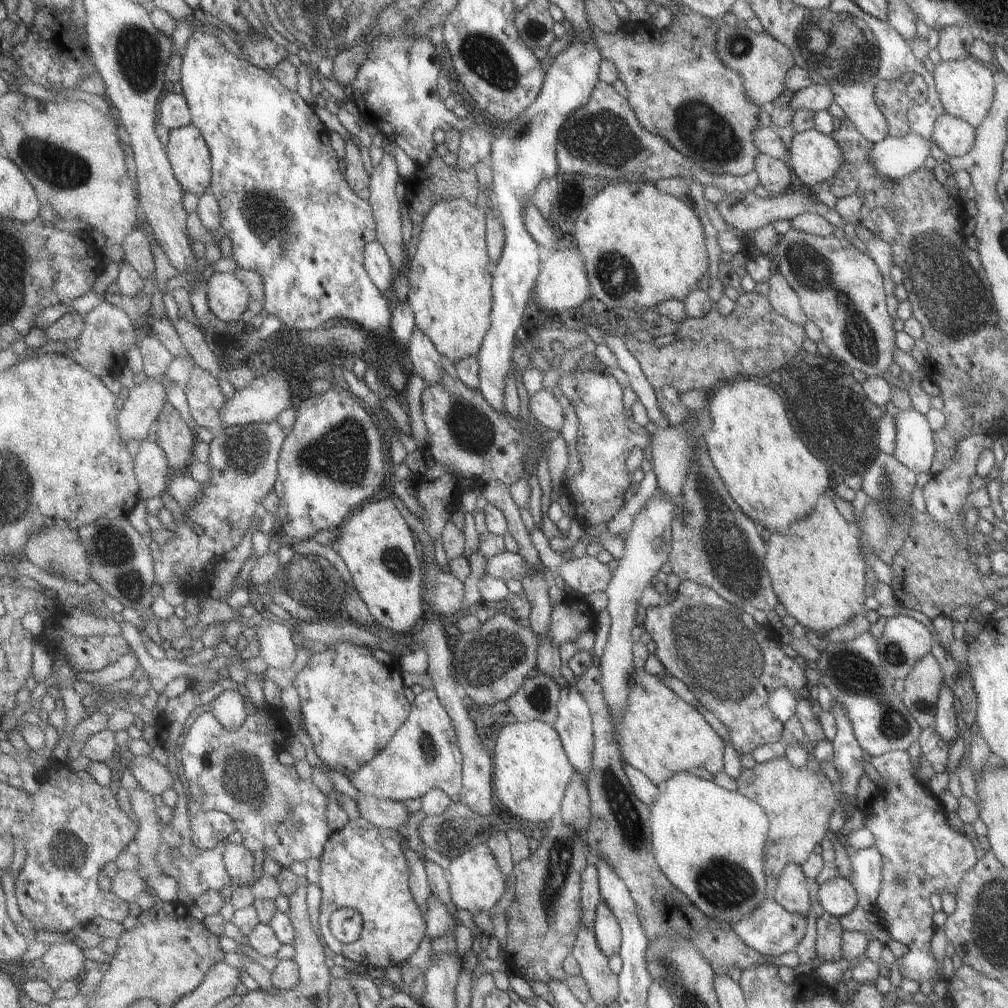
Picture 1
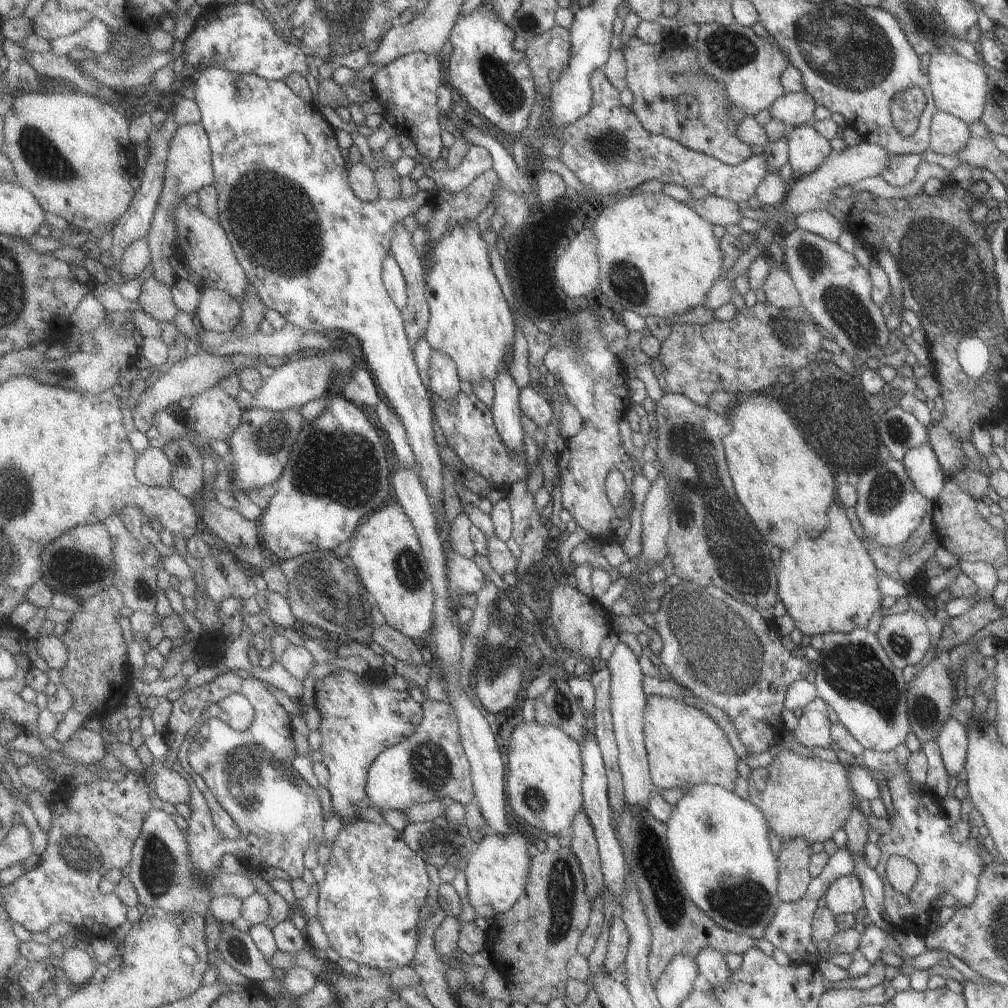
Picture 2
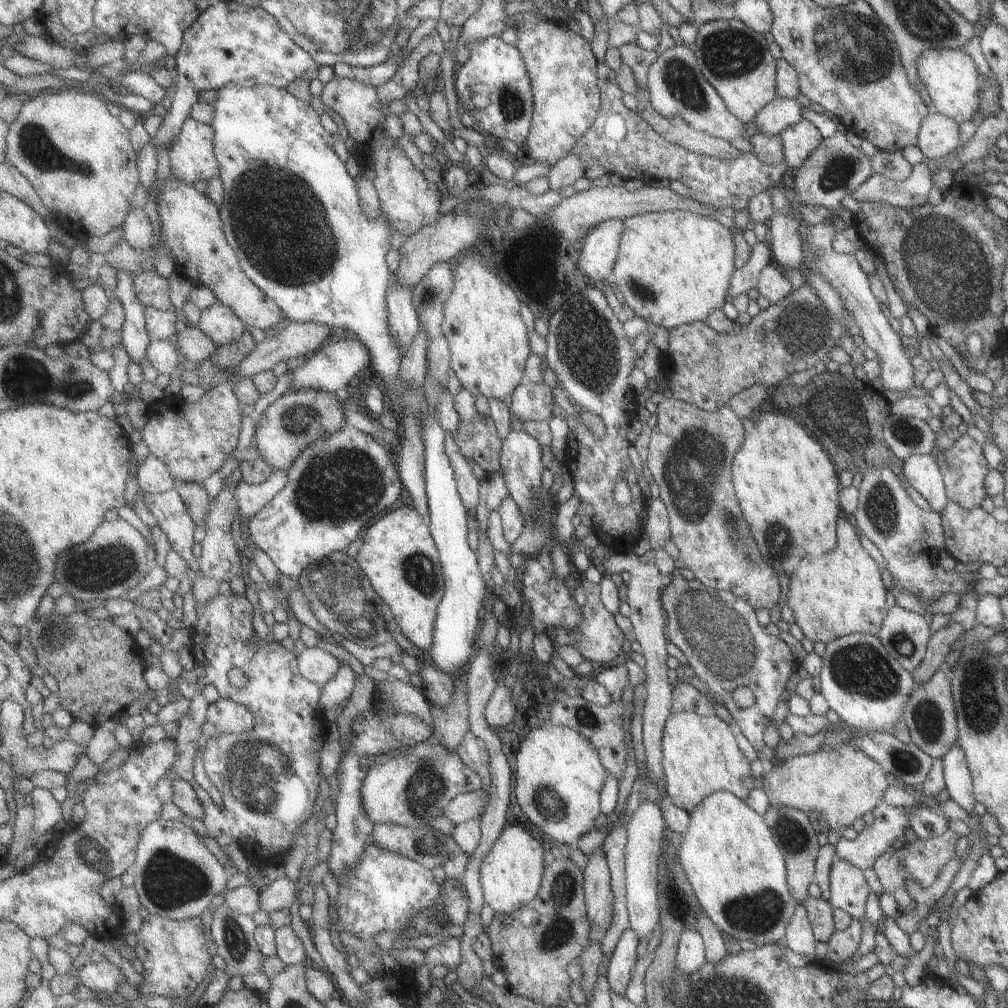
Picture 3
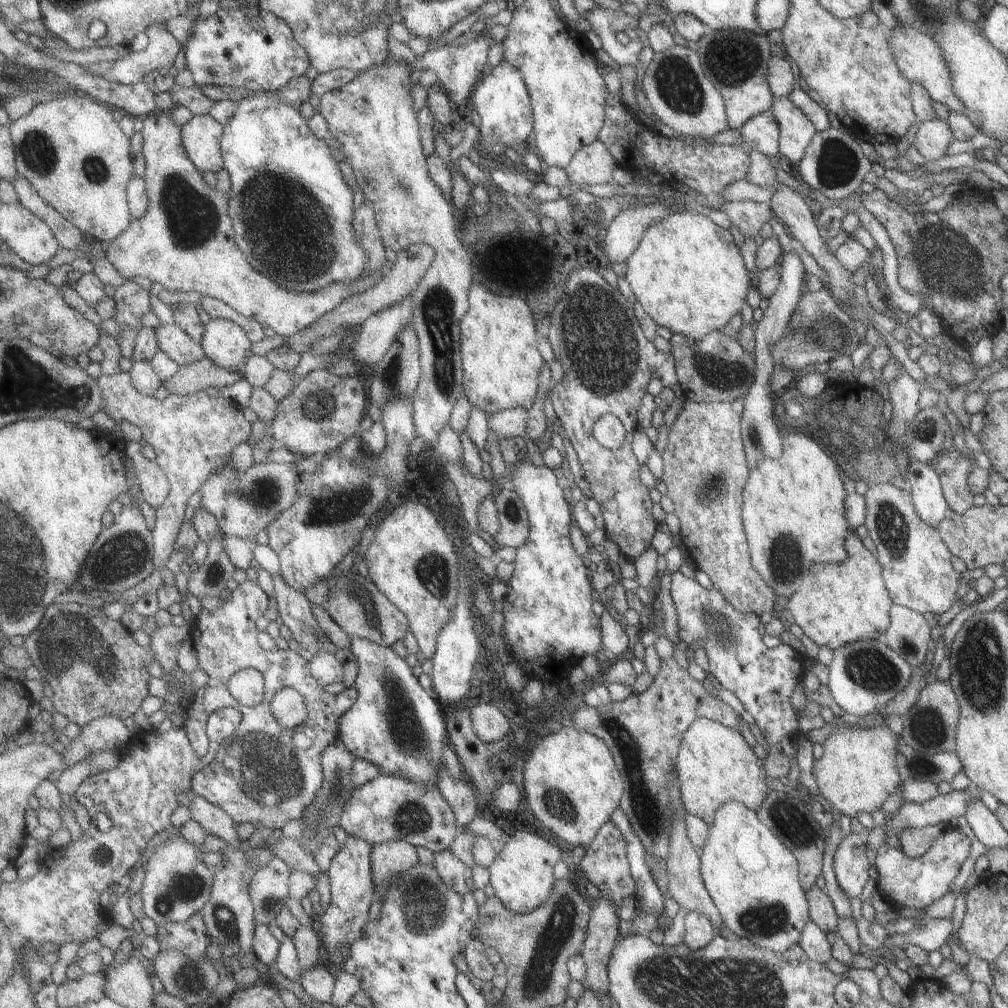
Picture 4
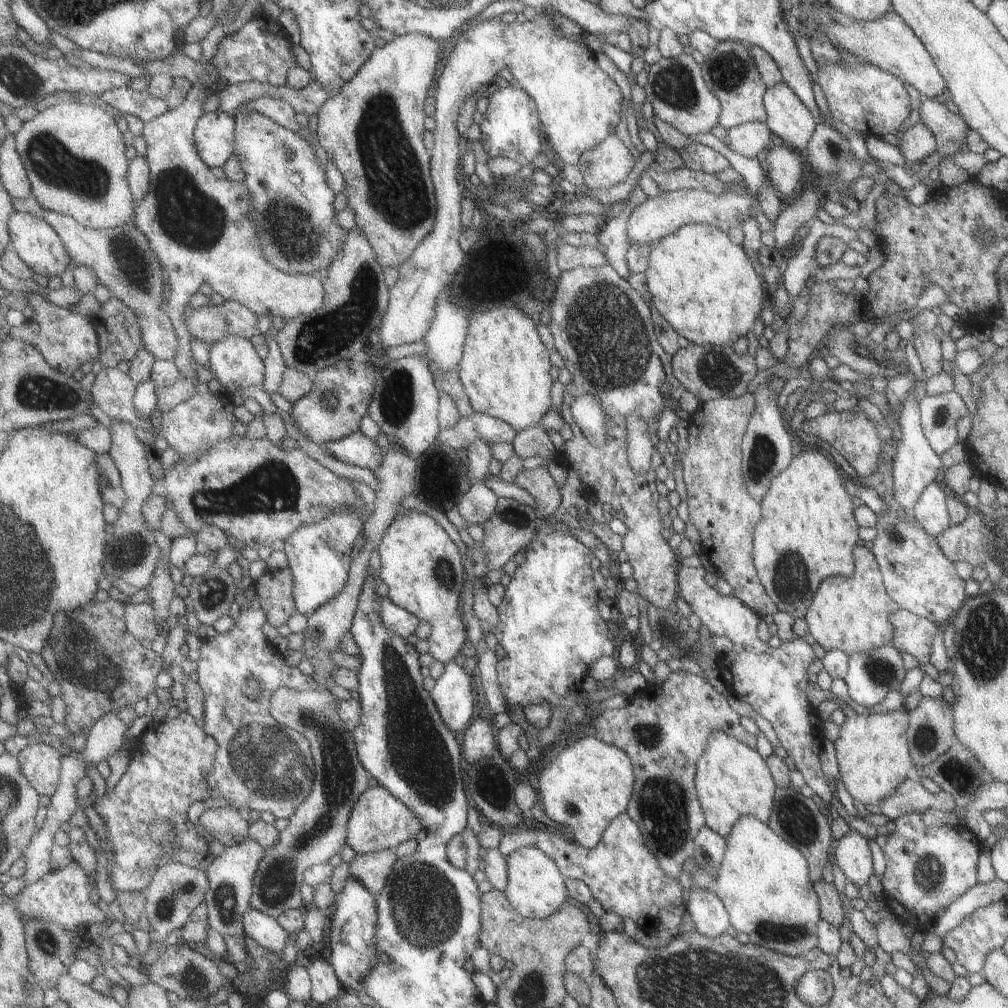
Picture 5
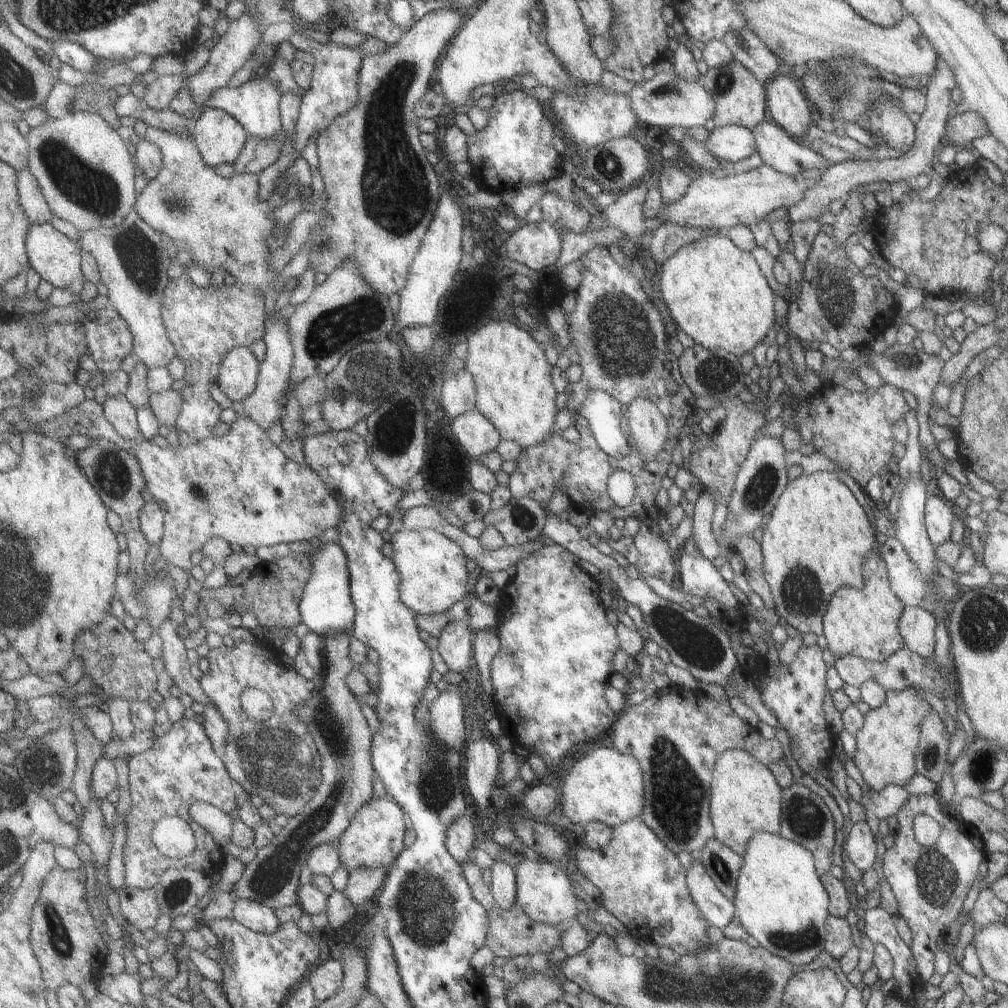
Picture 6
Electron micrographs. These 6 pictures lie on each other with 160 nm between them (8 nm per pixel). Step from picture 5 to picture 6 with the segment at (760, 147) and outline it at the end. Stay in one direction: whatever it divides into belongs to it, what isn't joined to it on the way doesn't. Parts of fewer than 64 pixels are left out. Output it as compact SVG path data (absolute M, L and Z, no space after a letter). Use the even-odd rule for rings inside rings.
M741 125L716 127L710 132L704 146L714 157L736 163L756 154L756 133Z

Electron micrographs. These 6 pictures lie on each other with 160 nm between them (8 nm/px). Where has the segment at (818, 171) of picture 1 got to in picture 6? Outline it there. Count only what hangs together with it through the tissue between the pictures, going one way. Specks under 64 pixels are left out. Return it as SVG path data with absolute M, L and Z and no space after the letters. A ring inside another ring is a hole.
M776 76L764 83L767 118L795 139L813 129L811 104L801 92L799 80Z

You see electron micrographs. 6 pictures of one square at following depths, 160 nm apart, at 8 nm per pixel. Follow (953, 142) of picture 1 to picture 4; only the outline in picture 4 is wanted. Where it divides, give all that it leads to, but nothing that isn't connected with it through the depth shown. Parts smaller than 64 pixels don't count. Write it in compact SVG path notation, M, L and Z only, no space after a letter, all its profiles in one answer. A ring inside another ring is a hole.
M935 118L917 125L917 131L911 140L913 148L923 156L925 161L940 158L953 139L946 122Z

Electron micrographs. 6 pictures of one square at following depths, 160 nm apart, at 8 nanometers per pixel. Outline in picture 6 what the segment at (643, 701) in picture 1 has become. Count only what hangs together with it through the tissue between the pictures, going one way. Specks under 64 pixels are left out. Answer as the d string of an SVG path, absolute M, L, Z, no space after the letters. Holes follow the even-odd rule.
M741 749L724 752L717 759L712 776L711 816L716 828L716 838L739 856L744 856L748 844L756 833L777 835L781 827L782 789L775 784L773 774L754 754Z

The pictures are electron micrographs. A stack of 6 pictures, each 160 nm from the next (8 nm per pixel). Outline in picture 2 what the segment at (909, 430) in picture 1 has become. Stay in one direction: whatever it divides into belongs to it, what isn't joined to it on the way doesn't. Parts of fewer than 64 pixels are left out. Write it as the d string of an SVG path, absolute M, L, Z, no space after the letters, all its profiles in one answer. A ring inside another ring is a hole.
M927 442L911 446L909 450L905 450L899 462L911 480L913 488L925 498L925 501L933 503L947 481L947 476L941 472L931 446Z

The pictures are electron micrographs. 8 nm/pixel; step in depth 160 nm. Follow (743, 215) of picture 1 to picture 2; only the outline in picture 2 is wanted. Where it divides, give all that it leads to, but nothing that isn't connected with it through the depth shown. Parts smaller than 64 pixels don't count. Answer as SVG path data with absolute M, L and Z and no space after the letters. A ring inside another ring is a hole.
M709 195L705 199L691 199L686 204L689 204L699 216L716 226L737 225L741 218L745 218L739 212L739 206L743 207L745 204L729 198Z

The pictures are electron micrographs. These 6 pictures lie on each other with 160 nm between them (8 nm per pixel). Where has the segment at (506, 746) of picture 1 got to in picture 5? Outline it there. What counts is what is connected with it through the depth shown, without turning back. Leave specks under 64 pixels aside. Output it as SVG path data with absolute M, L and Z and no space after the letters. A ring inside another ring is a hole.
M588 735L578 742L569 746L556 744L559 748L557 758L551 760L547 768L543 769L538 776L536 786L540 794L540 801L545 814L552 820L572 828L573 840L588 849L594 849L601 844L604 830L608 824L619 815L628 812L628 806L632 802L633 791L636 788L636 766L632 758L617 745L607 744L598 736L596 738Z

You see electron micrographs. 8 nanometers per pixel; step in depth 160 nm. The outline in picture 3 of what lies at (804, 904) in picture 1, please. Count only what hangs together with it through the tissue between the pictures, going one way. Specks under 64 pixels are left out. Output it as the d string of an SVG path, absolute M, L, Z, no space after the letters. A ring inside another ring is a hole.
M768 806L765 814L762 815L773 834L773 842L777 846L783 860L785 860L785 884L789 890L789 896L800 902L805 898L807 886L811 884L813 877L813 862L817 859L817 842L815 842L815 832L807 820L807 816L797 809L784 806Z

